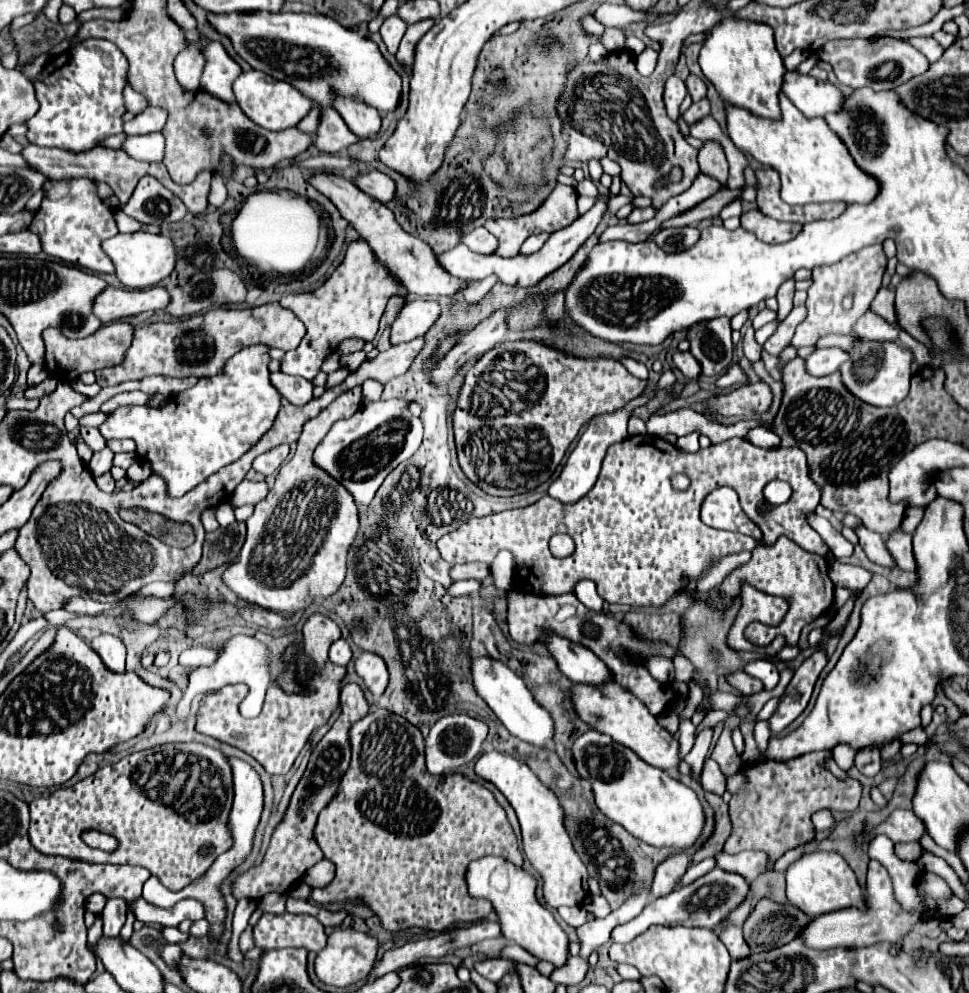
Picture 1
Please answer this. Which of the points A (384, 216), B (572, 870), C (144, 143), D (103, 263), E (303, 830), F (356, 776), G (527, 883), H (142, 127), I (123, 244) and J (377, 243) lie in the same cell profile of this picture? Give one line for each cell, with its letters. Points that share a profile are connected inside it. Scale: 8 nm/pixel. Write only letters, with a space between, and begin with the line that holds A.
A J
B
C
D
E
F
G
H
I

